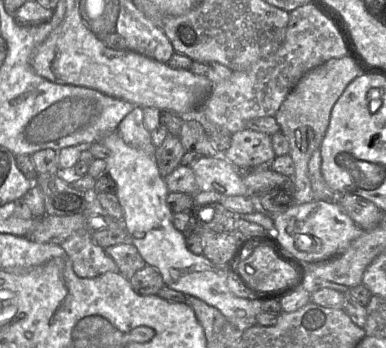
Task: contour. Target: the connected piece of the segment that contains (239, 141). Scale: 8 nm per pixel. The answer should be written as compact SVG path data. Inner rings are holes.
M244 129L231 135L231 145L221 156L235 167L243 168L270 164L276 154L271 136L251 129Z

